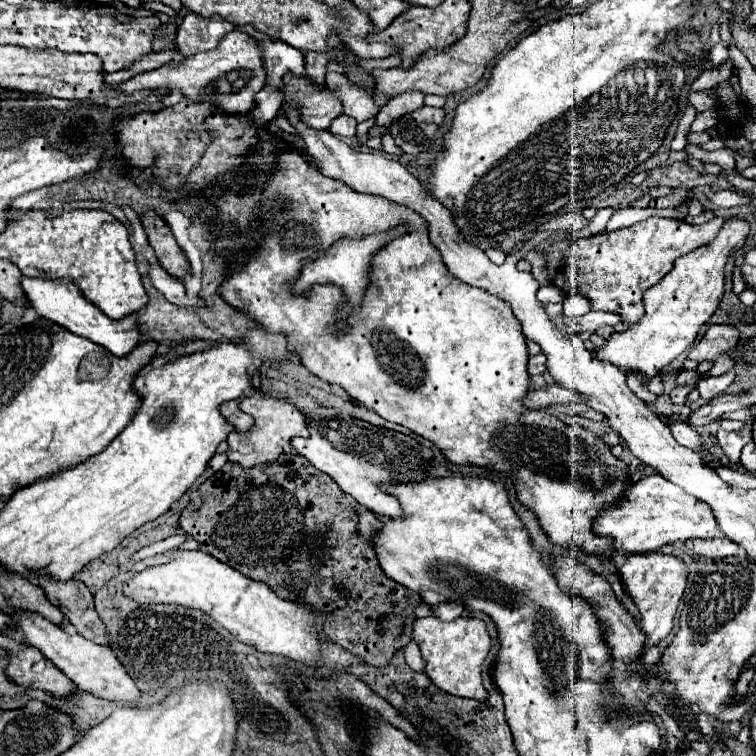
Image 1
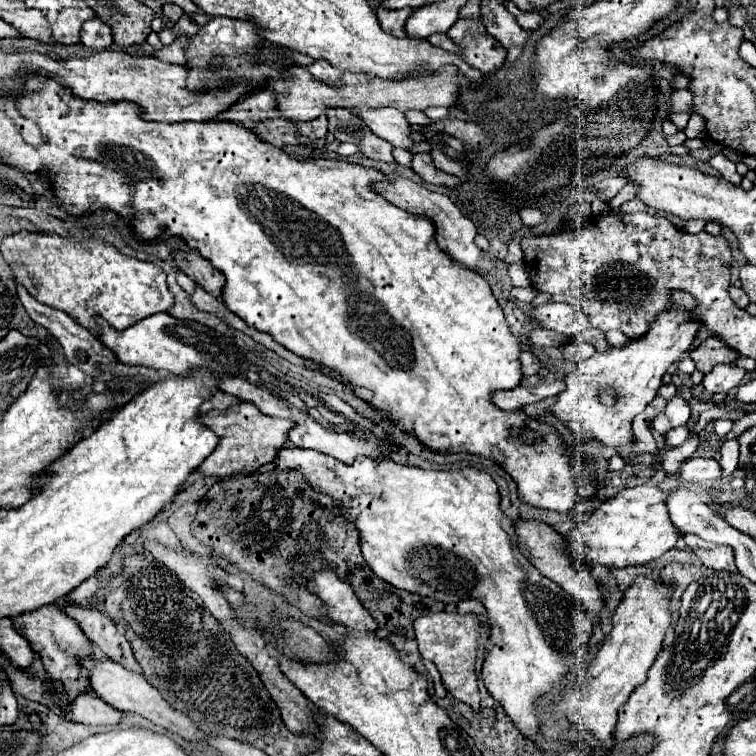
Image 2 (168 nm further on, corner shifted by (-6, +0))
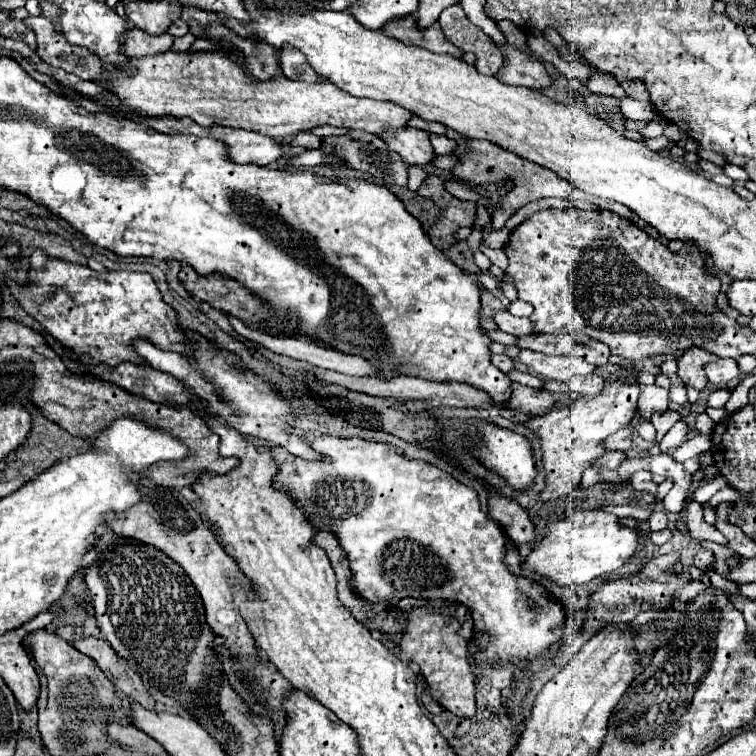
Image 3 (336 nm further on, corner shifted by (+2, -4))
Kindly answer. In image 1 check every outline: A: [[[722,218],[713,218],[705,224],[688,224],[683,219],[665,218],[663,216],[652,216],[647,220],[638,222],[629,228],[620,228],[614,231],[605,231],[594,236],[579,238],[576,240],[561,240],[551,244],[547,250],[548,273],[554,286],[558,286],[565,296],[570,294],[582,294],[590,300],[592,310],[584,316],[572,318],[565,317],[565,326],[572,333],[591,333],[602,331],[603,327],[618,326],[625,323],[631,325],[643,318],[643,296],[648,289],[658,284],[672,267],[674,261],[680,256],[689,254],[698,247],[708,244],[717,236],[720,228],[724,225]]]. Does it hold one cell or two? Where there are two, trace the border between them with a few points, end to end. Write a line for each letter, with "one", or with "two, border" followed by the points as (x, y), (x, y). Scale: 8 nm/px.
A: two, border (592, 310), (612, 311), (623, 322)

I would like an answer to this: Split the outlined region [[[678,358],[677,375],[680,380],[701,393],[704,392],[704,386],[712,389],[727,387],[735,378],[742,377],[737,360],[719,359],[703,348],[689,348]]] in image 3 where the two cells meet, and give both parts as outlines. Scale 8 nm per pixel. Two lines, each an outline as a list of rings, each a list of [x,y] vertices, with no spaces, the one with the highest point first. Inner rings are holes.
[[[693,347],[678,355],[678,358],[677,375],[683,384],[692,386],[701,393],[704,392],[704,386],[706,388],[709,386],[705,367],[712,361],[719,360],[719,357],[703,348]]]
[[[719,359],[705,367],[705,373],[710,388],[727,387],[735,378],[742,377],[737,360]]]

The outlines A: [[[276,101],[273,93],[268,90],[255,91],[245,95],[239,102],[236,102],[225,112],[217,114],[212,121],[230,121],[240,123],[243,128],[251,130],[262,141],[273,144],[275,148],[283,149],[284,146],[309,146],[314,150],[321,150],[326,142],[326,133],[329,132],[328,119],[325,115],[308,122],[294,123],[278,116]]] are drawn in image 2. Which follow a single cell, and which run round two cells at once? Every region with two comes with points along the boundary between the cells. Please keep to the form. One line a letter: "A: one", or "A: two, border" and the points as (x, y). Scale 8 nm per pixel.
A: one

